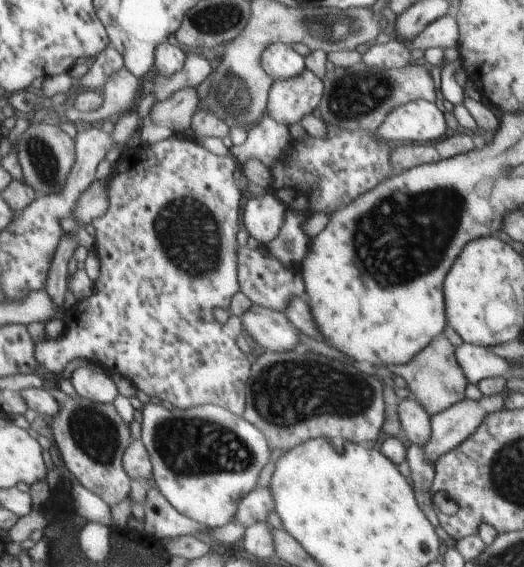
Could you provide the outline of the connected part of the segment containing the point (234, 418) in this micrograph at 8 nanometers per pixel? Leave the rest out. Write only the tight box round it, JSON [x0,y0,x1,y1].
[141,403,272,528]

